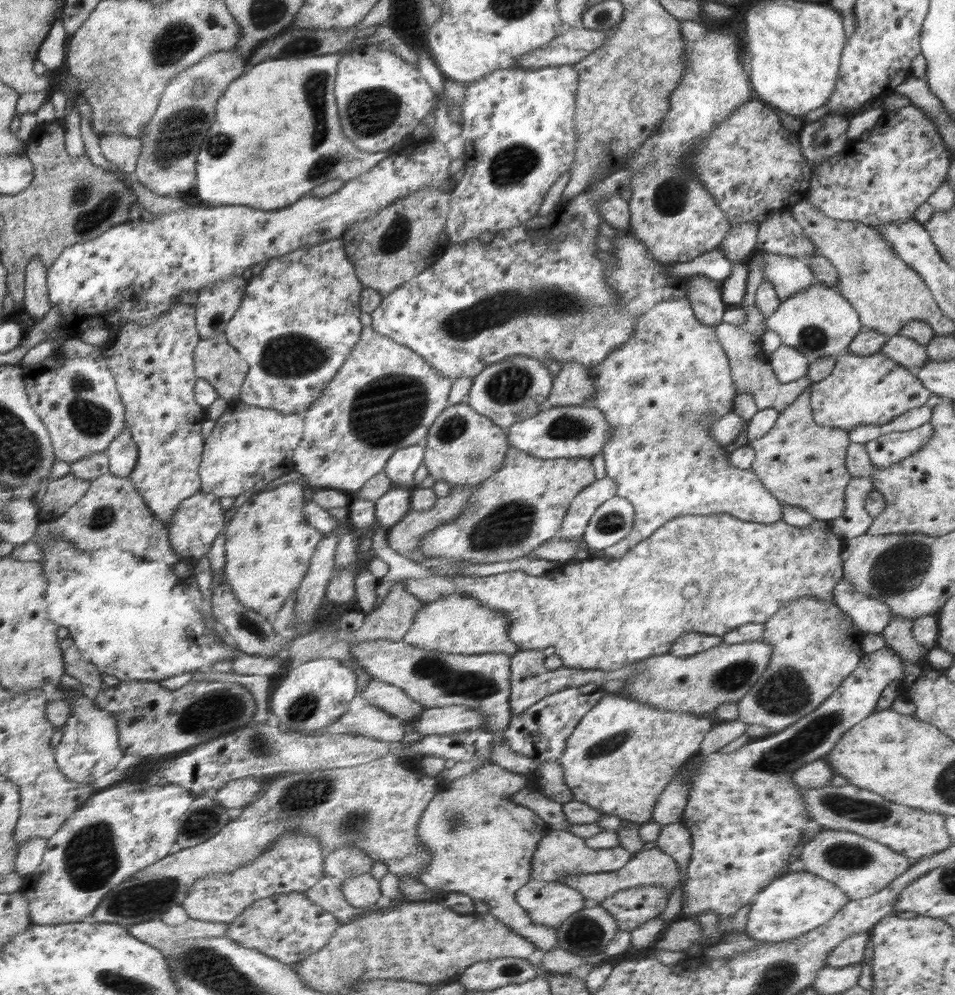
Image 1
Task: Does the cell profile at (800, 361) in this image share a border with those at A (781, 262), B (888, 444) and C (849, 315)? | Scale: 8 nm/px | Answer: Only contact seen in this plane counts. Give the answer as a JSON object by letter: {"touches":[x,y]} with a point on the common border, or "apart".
{"A":"apart","B":"apart","C":{"touches":[797,351]}}

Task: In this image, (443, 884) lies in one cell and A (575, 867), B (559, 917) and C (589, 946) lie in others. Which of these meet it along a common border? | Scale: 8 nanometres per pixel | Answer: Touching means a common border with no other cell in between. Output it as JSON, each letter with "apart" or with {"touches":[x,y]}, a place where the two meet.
{"A":{"touches":[530,869]},"B":{"touches":[526,911]},"C":{"touches":[556,936]}}

